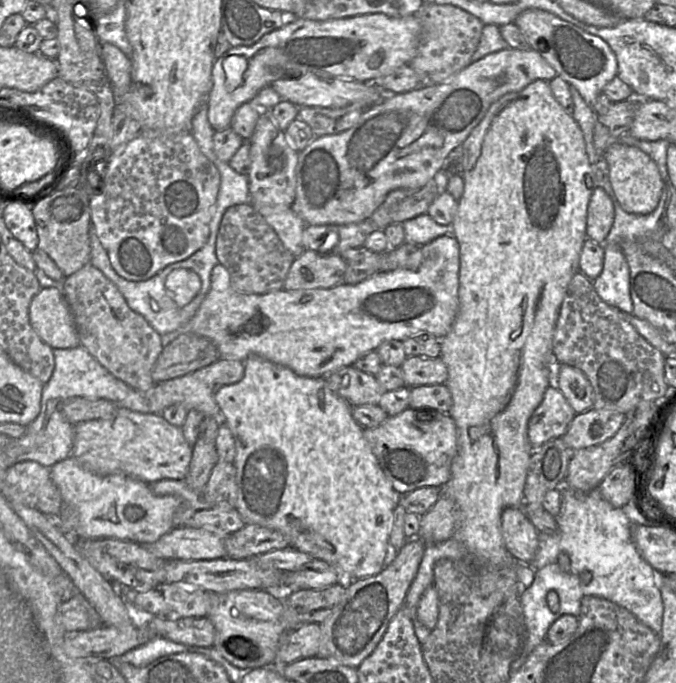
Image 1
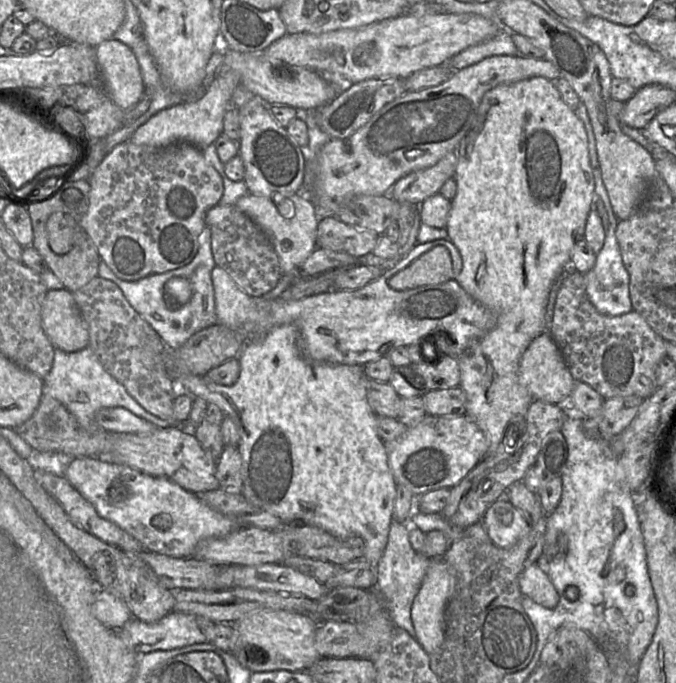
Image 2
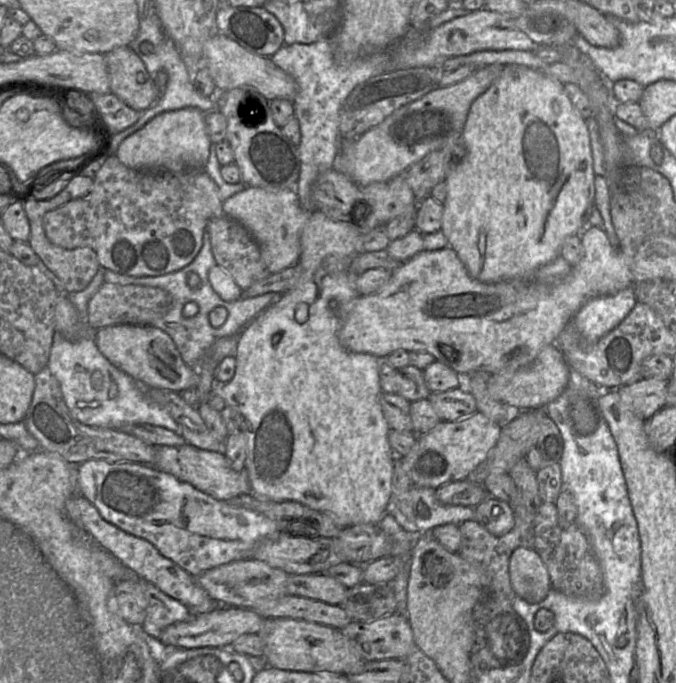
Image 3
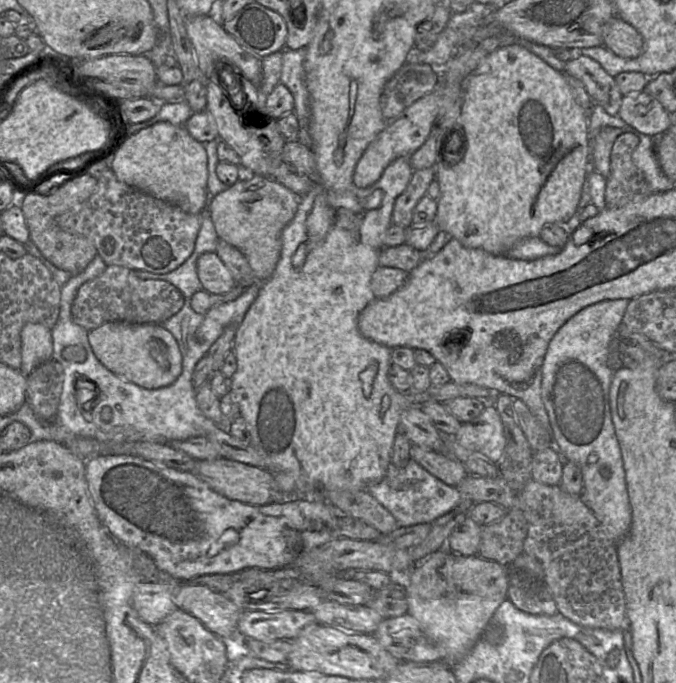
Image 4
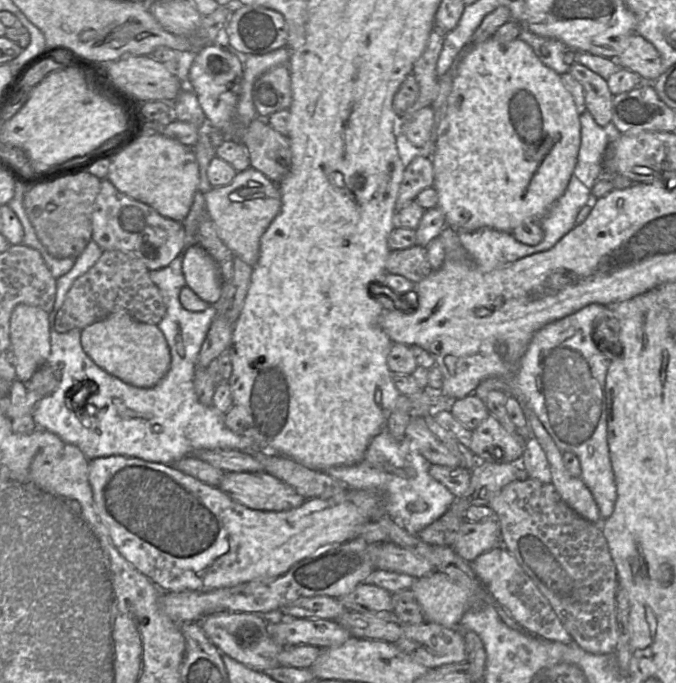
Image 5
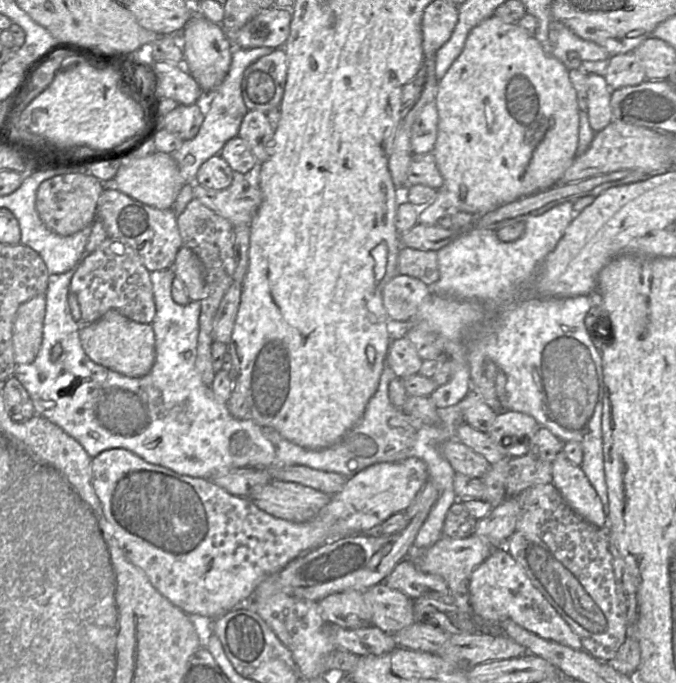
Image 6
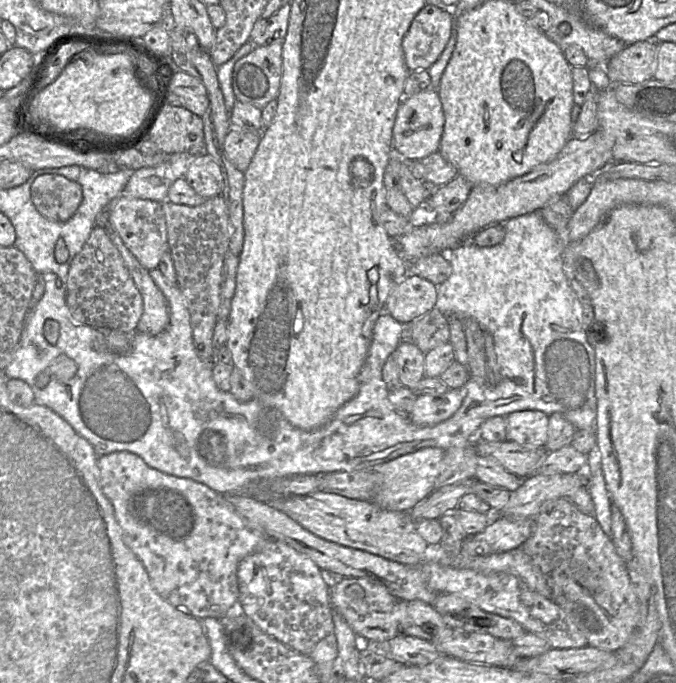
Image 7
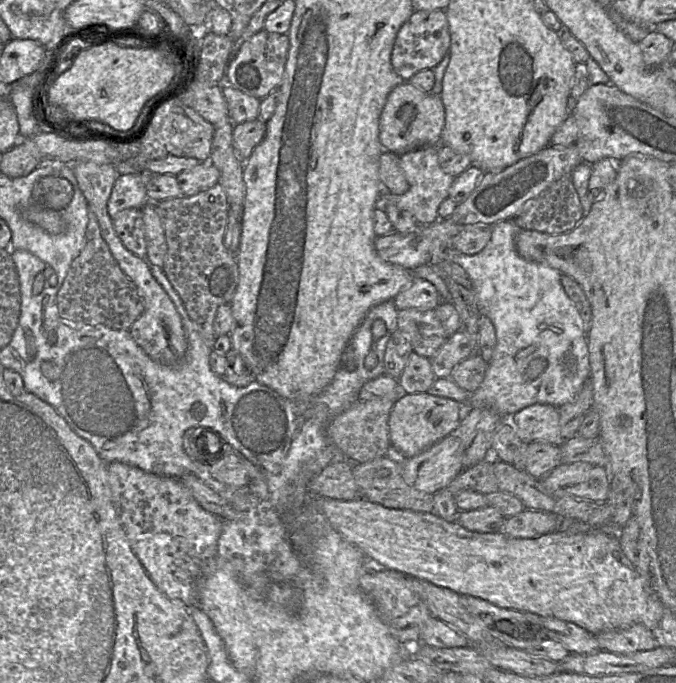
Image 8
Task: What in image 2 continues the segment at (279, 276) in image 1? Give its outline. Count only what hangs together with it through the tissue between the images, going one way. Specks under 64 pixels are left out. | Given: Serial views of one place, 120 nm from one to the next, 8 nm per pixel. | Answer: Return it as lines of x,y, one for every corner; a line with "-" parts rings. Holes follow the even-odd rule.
214,205
205,212
205,226
211,231
211,250
216,266
222,268
236,285
251,297
262,297
271,291
281,278
277,253
266,233
235,205

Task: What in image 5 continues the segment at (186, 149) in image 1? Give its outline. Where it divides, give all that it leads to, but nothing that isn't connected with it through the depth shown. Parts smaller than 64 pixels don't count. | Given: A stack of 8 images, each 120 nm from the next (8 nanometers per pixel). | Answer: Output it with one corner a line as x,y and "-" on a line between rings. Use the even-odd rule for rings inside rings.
107,179
101,180
100,191
92,212
92,240
105,250
132,253
149,270
169,265
184,246
182,222
166,218
149,205
128,197

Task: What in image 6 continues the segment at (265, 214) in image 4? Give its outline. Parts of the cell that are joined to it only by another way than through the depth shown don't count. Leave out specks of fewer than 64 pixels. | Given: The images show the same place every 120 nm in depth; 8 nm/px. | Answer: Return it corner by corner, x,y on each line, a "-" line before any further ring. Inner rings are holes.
257,170
255,175
234,172
231,184
222,190
206,188
195,182
193,197
227,219
232,226
250,226
262,202

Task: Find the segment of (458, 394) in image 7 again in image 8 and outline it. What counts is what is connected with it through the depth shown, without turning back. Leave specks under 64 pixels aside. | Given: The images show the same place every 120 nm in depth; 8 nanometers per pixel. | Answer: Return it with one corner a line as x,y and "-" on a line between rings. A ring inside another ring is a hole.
427,392
401,394
388,420
390,441
398,458
405,460
416,456
452,434
465,417
467,406
462,404
456,400
434,396

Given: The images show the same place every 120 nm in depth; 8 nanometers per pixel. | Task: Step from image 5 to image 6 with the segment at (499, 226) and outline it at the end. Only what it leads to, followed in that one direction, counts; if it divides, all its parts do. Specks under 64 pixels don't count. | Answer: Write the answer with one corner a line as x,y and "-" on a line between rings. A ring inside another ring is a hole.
493,15
474,27
465,41
462,52
444,77
438,81
435,104
438,111
438,130
432,154
443,178
442,189
452,194
454,205
460,212
479,217
520,197
550,189
559,182
576,157
580,110
576,91
569,79
569,70
558,59
547,54
538,40
528,35
517,23
508,23

